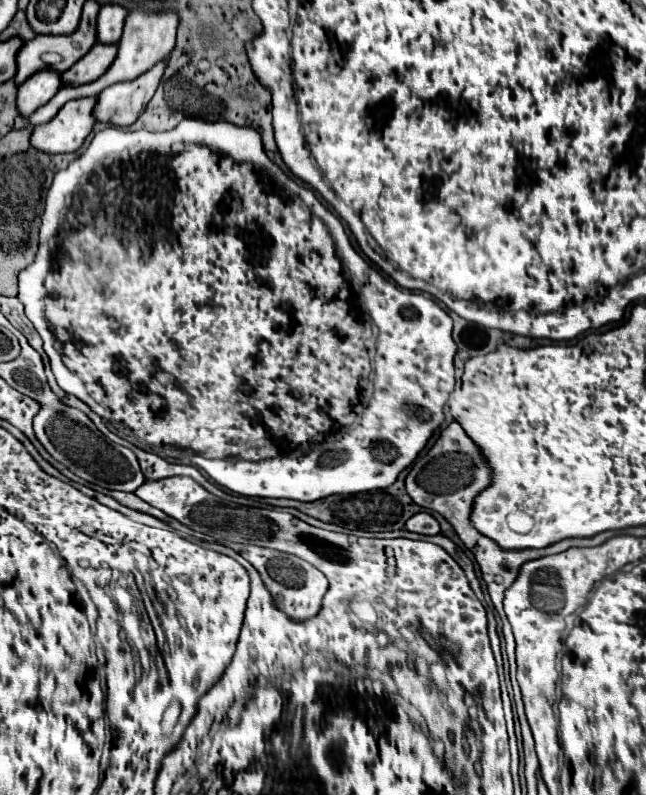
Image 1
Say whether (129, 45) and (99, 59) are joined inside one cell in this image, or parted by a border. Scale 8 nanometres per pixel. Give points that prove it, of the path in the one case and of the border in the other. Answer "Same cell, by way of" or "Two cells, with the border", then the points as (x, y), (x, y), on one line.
Two cells, with the border (64, 84), (84, 85), (100, 78), (116, 59), (117, 44)

